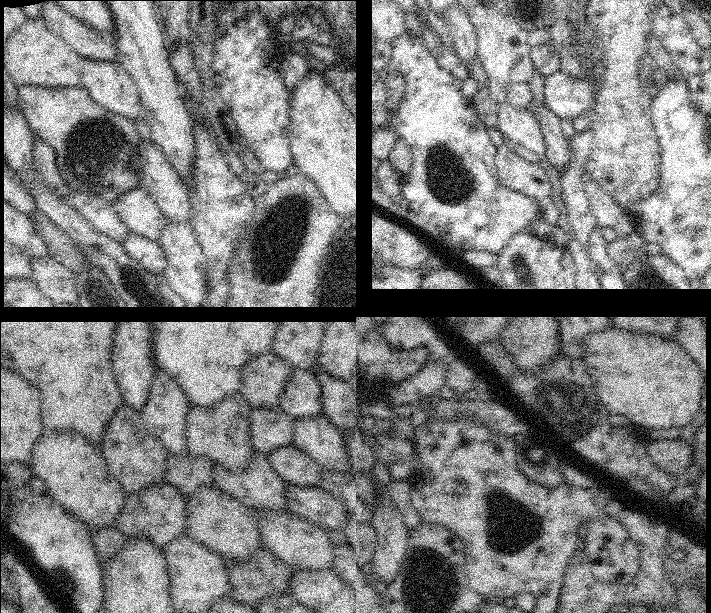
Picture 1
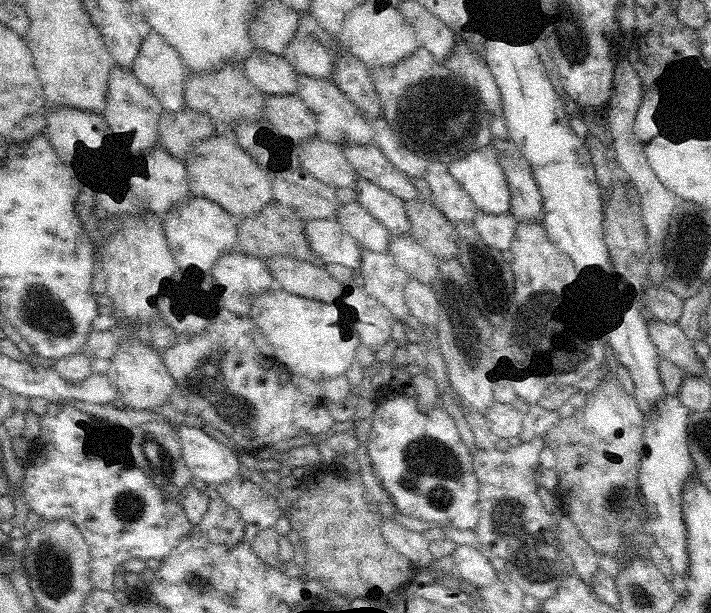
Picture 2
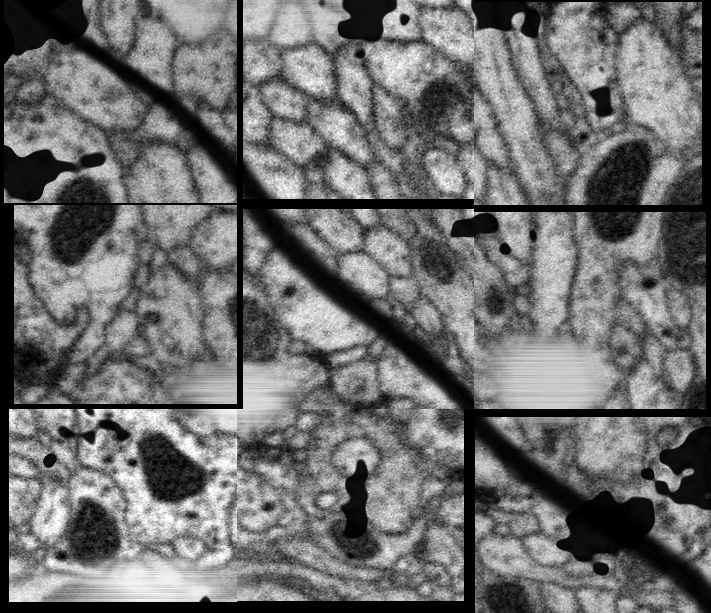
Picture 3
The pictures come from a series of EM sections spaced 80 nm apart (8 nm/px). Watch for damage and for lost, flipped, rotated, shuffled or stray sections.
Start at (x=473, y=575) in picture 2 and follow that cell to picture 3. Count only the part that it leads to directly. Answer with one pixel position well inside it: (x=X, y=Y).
(x=547, y=551)

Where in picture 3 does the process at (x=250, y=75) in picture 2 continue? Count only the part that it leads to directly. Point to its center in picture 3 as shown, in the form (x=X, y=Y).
(x=262, y=62)

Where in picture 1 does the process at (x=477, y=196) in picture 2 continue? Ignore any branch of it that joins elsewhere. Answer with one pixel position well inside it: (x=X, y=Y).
(x=136, y=207)

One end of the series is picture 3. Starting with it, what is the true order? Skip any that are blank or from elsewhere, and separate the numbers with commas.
3, 1, 2

